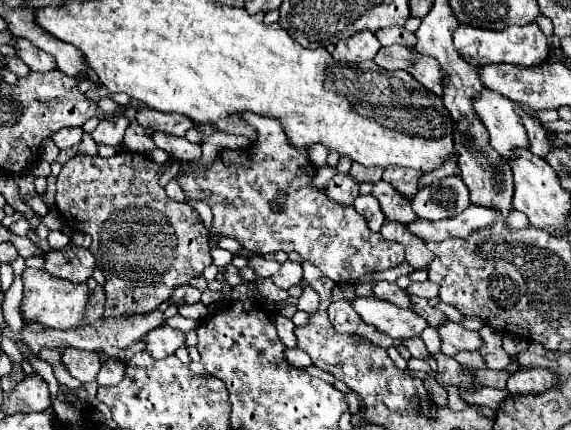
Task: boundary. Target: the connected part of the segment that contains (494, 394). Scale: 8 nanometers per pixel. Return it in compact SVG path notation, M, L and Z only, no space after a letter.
M484 386L476 394L466 394L466 402L488 406L490 410L498 410L500 400L504 400L506 396L508 396L508 392L502 392L502 390L494 390L494 388L486 388Z

